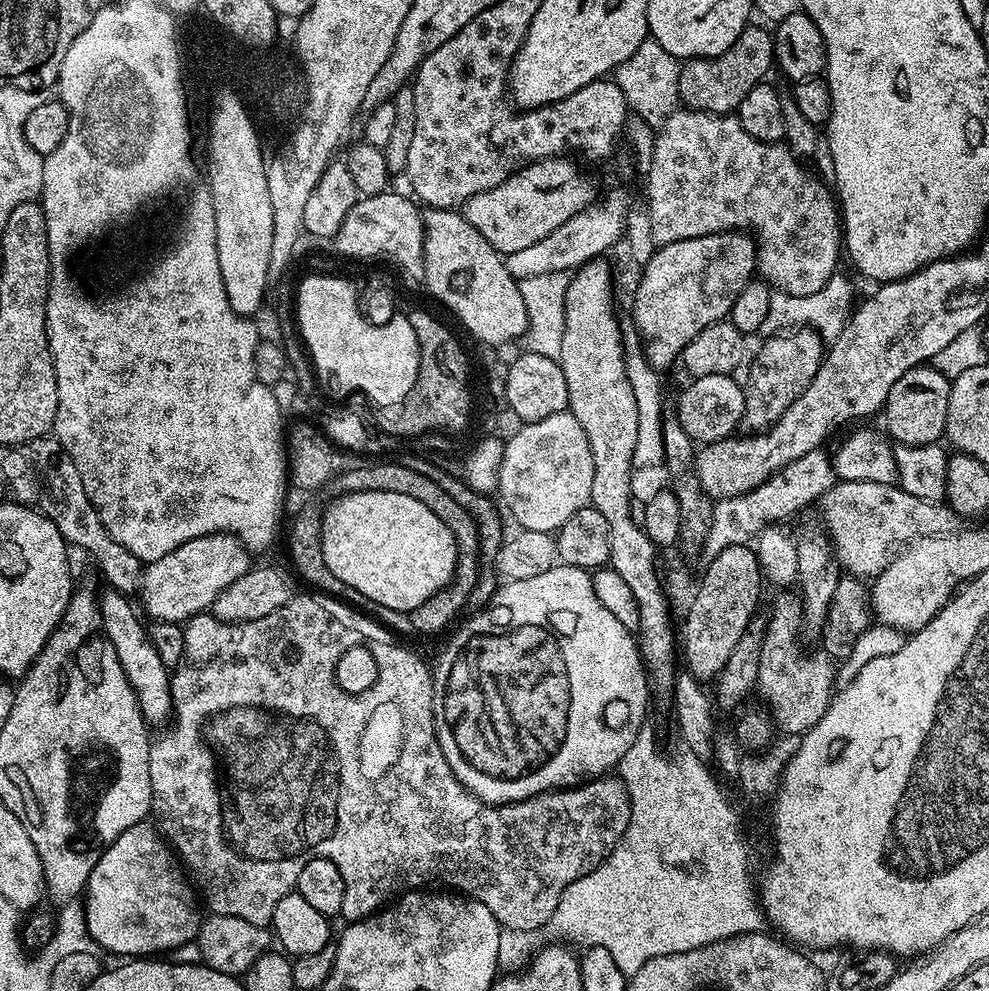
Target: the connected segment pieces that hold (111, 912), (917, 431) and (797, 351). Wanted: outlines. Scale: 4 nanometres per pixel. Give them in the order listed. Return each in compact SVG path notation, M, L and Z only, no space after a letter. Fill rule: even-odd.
M150 825L130 826L104 851L90 870L82 896L88 940L116 956L171 953L173 948L193 943L202 923L202 916L196 913L194 888L184 881L185 873L173 849Z
M933 366L911 368L894 386L882 409L883 427L896 444L935 444L945 435L952 380Z
M797 327L787 334L777 334L763 341L760 353L748 372L748 381L743 381L744 417L740 428L745 433L755 434L771 428L786 414L786 410L810 386L814 374L818 374L826 351L825 341L810 327Z

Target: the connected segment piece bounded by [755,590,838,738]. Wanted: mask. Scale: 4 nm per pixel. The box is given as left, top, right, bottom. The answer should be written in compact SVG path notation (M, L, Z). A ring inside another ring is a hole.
M792 590L777 592L780 593L772 600L772 617L766 620L755 691L758 694L760 692L761 698L765 700L763 703L775 727L789 737L800 738L816 725L818 718L822 718L828 709L838 676L836 672L828 676L828 668L816 668L816 664L808 664L801 637L792 640L792 620L796 620L796 608L792 608Z

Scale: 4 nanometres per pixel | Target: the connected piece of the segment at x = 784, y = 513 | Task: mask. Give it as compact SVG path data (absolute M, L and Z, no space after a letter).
M812 451L802 454L794 462L776 471L764 483L746 494L717 499L713 503L711 524L700 551L705 561L710 561L728 546L751 543L759 535L761 527L778 522L796 513L810 501L821 499L837 483L838 477L832 468L832 459L818 460Z

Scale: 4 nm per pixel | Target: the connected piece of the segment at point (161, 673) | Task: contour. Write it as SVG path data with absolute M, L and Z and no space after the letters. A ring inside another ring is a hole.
M101 591L98 596L104 634L114 646L118 660L122 662L122 670L126 670L126 678L136 691L140 712L144 715L145 721L152 726L160 723L163 725L172 716L172 677L169 665L158 656L158 650L154 650L154 642L148 636L145 621L140 621L141 613L137 605L132 605L128 601L131 599L123 592L107 591ZM164 719L166 720L163 722Z

